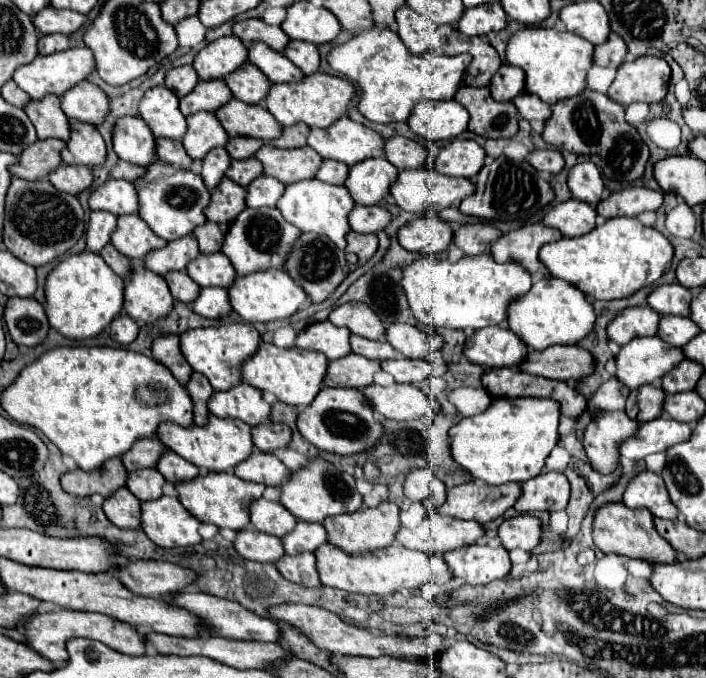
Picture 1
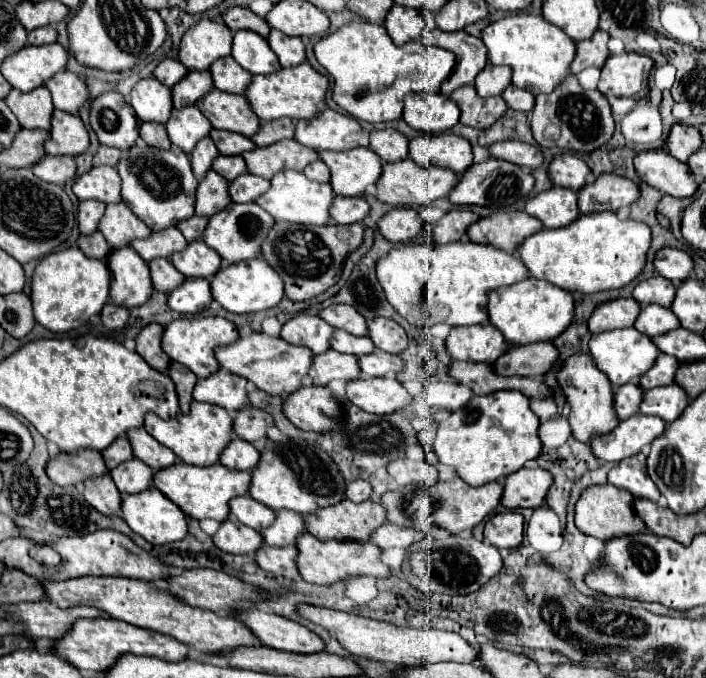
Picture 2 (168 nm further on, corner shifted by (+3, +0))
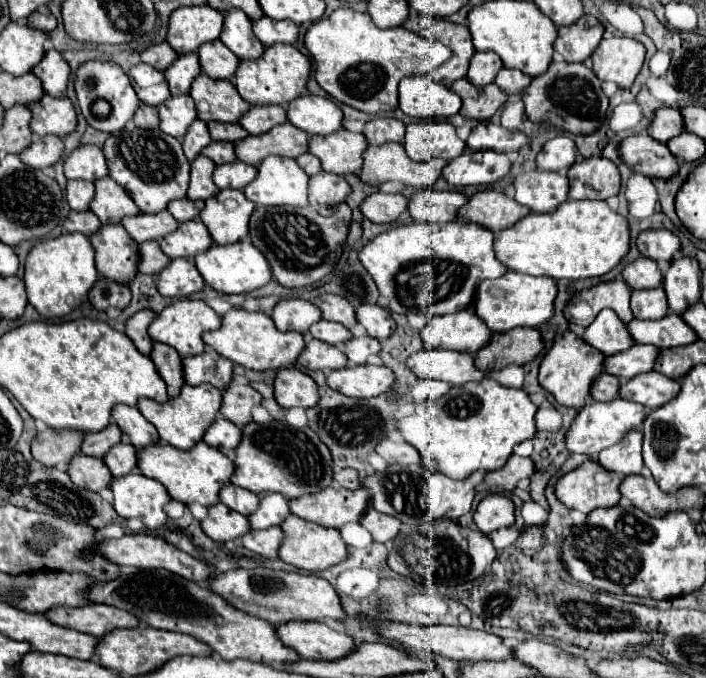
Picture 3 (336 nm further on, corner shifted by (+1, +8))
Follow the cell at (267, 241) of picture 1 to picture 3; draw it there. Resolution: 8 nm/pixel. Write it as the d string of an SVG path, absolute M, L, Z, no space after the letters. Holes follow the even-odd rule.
M224 189L218 195L206 199L200 219L212 235L214 243L228 245L248 235L248 221L254 211L254 203L238 189Z

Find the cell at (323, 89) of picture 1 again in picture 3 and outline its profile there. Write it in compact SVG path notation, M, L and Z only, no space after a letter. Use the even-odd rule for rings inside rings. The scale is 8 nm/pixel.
M270 45L258 59L244 59L234 73L234 85L240 97L248 103L276 103L288 105L292 99L306 93L306 81L310 77L310 59L304 57L294 45Z

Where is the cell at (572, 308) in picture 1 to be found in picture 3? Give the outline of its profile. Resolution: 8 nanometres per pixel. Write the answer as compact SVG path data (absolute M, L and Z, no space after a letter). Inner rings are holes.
M506 271L502 277L492 281L482 281L476 289L472 307L476 315L488 325L494 333L504 333L514 327L536 327L546 323L554 313L556 283L550 277L530 277L524 273Z

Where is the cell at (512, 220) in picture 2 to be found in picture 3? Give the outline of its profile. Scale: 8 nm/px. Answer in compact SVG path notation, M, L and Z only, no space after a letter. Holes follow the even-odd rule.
M486 189L468 197L466 205L462 205L458 211L458 221L464 221L464 223L472 221L490 229L492 233L498 233L502 227L514 225L528 213L530 209L506 197L504 193Z

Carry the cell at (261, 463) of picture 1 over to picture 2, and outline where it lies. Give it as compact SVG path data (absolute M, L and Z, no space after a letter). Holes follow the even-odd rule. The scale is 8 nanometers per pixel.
M234 439L220 455L220 463L232 471L254 471L260 463L260 451L242 439Z

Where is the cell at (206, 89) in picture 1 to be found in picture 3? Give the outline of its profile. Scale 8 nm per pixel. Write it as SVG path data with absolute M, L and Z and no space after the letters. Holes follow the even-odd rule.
M192 53L192 55L180 55L178 61L174 61L166 71L164 71L164 77L170 85L170 91L172 95L184 95L190 91L190 85L192 81L196 79L196 75L200 73L200 61L198 61L198 55Z

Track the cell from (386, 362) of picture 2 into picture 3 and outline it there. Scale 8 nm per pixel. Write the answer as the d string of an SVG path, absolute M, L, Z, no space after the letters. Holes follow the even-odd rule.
M362 335L362 337L352 337L338 347L344 351L344 355L352 365L360 365L360 363L366 363L368 355L374 355L380 351L380 341L370 335Z

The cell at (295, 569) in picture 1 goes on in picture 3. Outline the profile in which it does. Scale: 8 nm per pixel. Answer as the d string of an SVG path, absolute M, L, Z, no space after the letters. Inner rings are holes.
M268 527L266 531L248 531L246 535L240 537L242 545L262 557L274 559L278 557L278 547L282 543L282 529L280 527Z

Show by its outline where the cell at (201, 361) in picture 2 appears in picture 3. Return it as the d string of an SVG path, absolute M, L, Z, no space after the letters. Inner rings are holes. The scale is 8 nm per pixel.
M176 299L172 301L168 307L164 307L156 319L152 321L152 325L148 327L148 333L154 341L172 345L180 357L190 357L190 355L198 355L204 351L204 341L202 341L202 333L204 331L212 331L220 327L220 315L214 313L204 301L200 299Z

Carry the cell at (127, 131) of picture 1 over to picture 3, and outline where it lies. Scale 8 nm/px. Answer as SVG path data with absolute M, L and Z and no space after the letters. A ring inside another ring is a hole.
M86 61L78 67L76 75L74 75L74 89L76 89L76 97L78 97L78 105L80 111L86 119L86 123L98 131L104 133L116 133L122 131L122 127L126 125L126 121L130 121L134 117L134 111L138 109L140 101L134 93L134 87L130 83L130 77L124 73L124 69L120 65L116 65L114 61ZM98 99L106 99L110 103L110 115L106 119L98 119L92 115L92 103Z

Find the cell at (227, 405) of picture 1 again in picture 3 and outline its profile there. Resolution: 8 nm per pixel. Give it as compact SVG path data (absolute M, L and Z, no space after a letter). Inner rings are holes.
M204 347L202 355L192 355L182 359L182 371L188 385L210 383L216 389L224 391L232 379L234 363L230 359L222 359L212 347Z

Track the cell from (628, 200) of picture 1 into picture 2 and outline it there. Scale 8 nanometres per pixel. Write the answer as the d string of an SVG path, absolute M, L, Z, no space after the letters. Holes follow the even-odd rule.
M600 175L594 183L588 183L584 191L580 191L578 207L584 215L588 215L588 213L600 213L600 211L618 211L620 207L630 207L638 199L640 199L640 189L634 181L618 175Z

